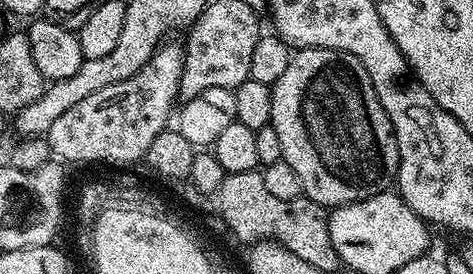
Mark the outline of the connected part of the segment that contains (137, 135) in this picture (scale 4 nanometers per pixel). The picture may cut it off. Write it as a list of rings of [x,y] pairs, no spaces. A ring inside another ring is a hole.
[[[162,41],[156,52],[127,80],[67,108],[47,132],[54,155],[65,162],[141,162],[151,140],[170,125],[181,93],[185,47],[180,41]]]

